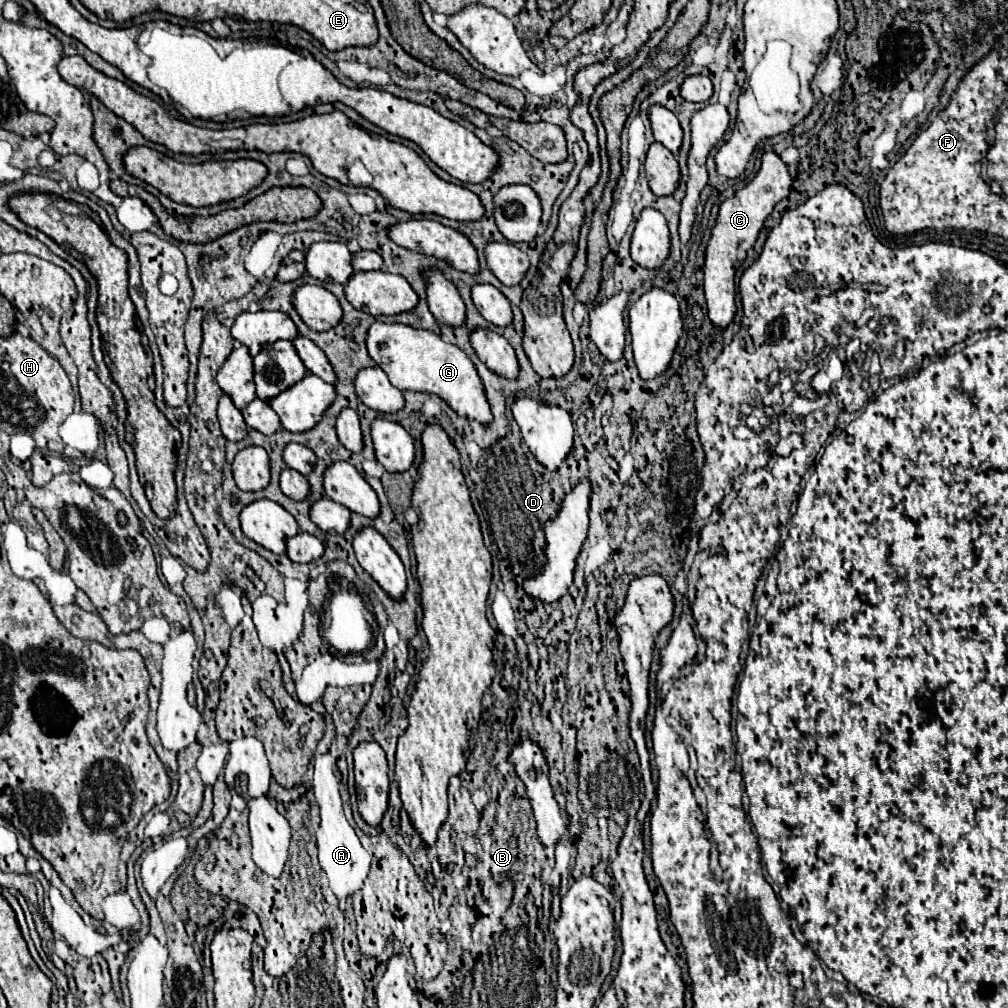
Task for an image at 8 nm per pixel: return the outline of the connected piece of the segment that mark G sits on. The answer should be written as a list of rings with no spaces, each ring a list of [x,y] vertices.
[[[374,322],[366,334],[366,348],[370,358],[386,372],[392,386],[398,390],[432,392],[444,398],[460,416],[478,420],[482,424],[492,420],[492,412],[484,396],[484,386],[474,364],[458,346],[444,342],[440,334],[408,324]]]

